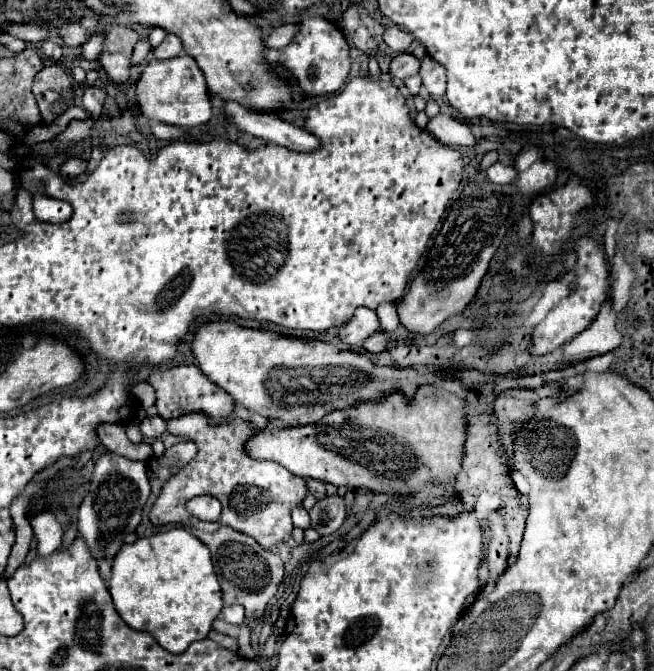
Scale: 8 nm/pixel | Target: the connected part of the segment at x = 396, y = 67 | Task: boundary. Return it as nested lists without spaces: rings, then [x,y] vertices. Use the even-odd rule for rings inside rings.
[[[401,52],[401,54],[397,54],[397,56],[391,60],[391,64],[389,64],[389,74],[391,74],[393,78],[403,80],[403,78],[407,78],[407,76],[417,74],[419,68],[421,68],[421,60],[417,60],[417,58],[415,58],[413,54],[409,54],[409,52]]]

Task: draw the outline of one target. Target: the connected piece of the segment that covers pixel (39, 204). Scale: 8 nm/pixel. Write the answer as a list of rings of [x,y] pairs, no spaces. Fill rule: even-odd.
[[[33,188],[33,212],[39,222],[49,224],[63,224],[71,218],[71,204],[65,200],[57,200],[45,194],[45,190]]]

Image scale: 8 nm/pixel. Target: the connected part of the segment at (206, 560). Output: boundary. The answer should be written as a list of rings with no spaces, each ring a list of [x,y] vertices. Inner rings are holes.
[[[173,528],[149,538],[139,538],[133,544],[123,544],[119,554],[113,558],[109,592],[113,598],[113,606],[123,622],[133,630],[153,634],[155,640],[171,654],[181,654],[189,648],[189,644],[207,638],[213,620],[223,608],[221,588],[213,570],[209,550],[207,546],[203,546],[203,542],[199,542],[199,538],[183,528]]]

